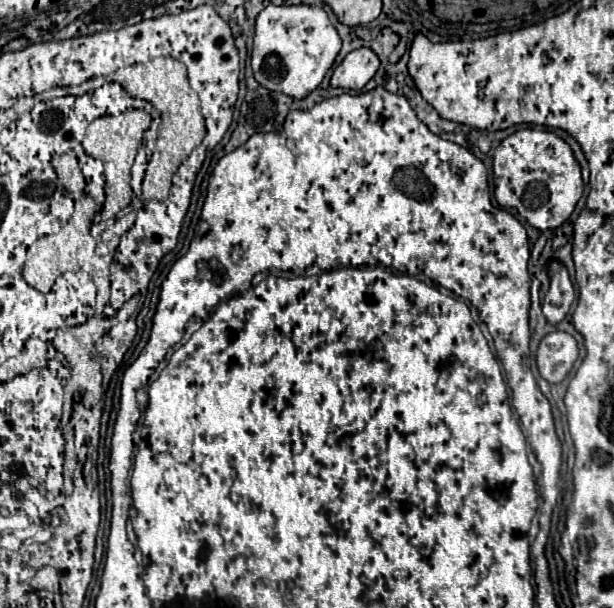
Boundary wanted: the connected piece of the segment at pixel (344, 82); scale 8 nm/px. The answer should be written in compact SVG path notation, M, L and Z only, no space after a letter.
M358 48L350 52L336 68L330 78L332 88L344 88L344 90L362 90L370 78L376 74L380 66L378 56L370 48Z

